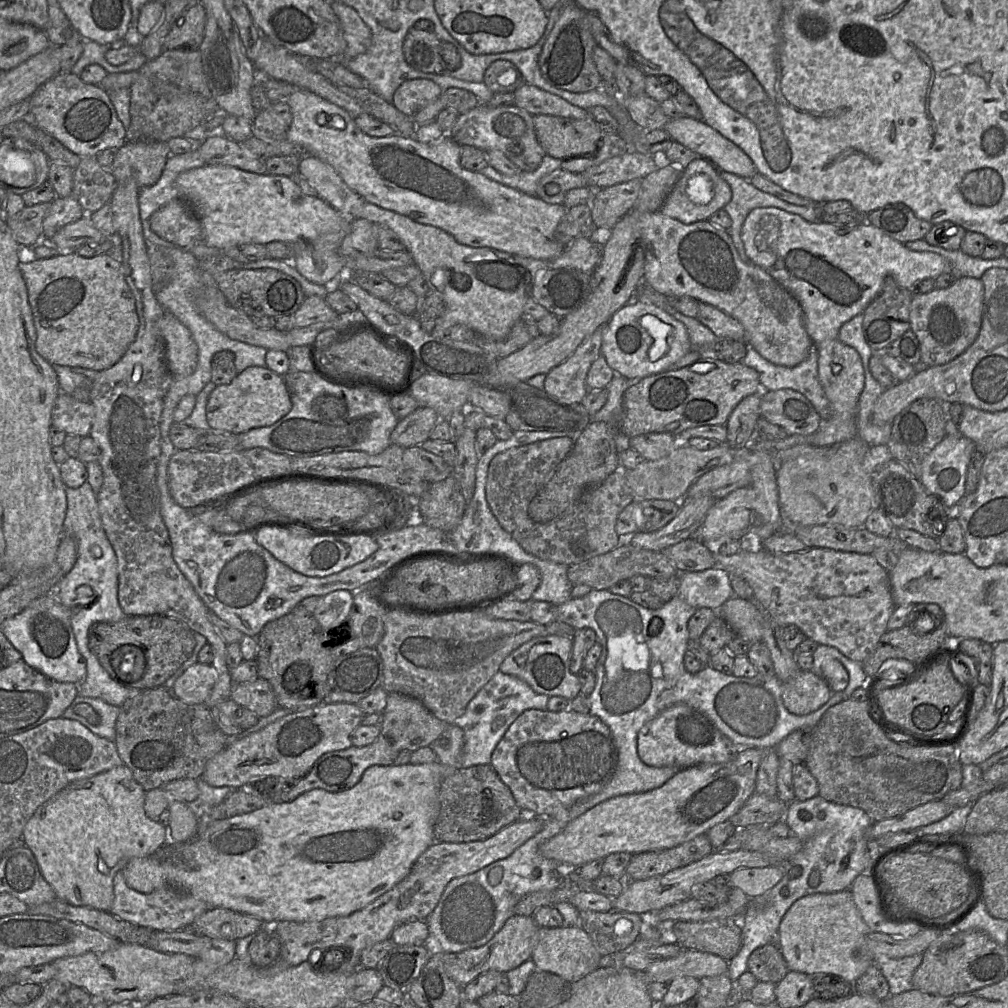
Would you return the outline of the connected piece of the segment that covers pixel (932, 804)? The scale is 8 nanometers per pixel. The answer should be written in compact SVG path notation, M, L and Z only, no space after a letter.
M942 800L929 801L899 816L874 822L867 829L867 841L877 840L887 833L915 830L937 822L948 816L956 808L945 804Z

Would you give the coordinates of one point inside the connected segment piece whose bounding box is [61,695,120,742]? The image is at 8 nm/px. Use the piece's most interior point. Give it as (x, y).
(108, 714)

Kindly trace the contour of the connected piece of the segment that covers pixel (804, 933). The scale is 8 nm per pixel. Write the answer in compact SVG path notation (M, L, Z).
M849 889L814 893L798 899L786 912L777 931L777 946L789 970L837 975L854 984L874 963L863 955L863 943L870 932Z

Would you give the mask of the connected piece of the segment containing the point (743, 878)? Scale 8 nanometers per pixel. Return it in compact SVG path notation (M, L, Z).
M781 864L739 868L729 874L730 886L741 889L751 899L769 891L781 880L784 873Z

